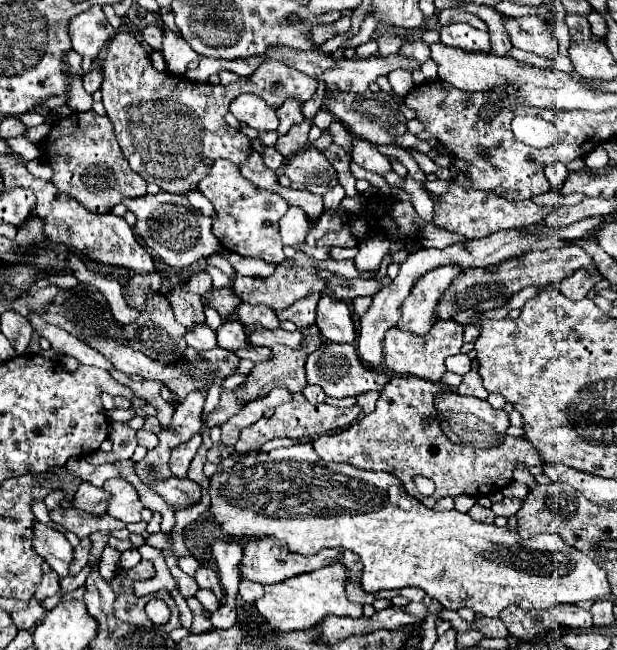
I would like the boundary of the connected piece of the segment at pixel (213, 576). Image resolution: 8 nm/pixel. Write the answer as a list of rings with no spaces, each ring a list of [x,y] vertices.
[[[200,565],[200,567],[196,569],[194,579],[198,581],[198,585],[200,585],[202,589],[212,589],[218,601],[224,601],[224,597],[226,597],[226,595],[224,595],[224,587],[220,585],[218,573],[216,573],[214,569],[210,569],[210,567],[206,567],[206,565]]]

